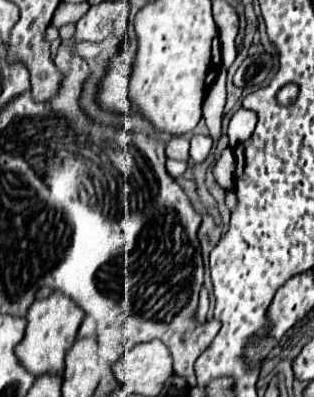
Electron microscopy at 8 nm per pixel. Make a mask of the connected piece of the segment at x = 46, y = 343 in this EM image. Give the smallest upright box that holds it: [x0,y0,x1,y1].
[17,291,83,377]

